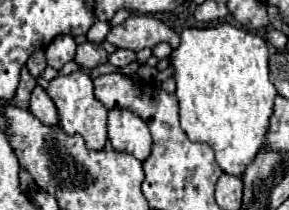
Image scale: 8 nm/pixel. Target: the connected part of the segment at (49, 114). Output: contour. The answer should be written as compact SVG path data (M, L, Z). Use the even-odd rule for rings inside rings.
M36 85L30 99L30 111L44 123L44 125L58 125L58 111L54 101L48 97L48 93Z

